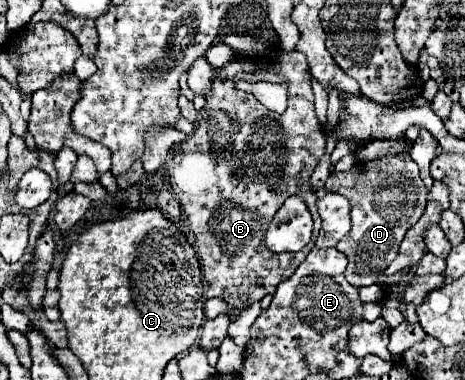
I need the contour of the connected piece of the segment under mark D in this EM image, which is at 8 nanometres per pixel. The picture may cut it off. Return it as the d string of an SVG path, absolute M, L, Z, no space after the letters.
M386 156L386 160L370 160L356 164L358 176L330 176L328 192L346 196L352 206L352 230L338 242L338 250L348 256L346 280L356 286L370 286L398 256L404 234L424 214L428 190L418 176L418 166L410 156Z

